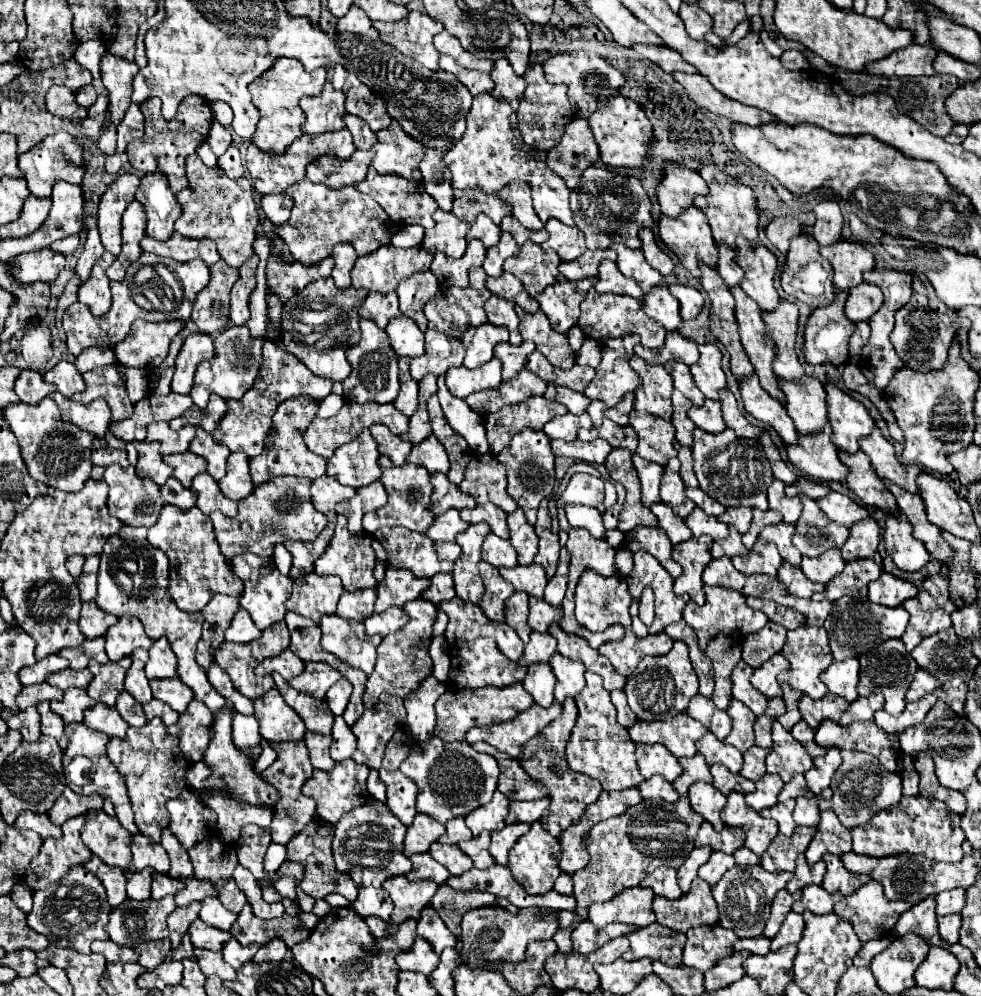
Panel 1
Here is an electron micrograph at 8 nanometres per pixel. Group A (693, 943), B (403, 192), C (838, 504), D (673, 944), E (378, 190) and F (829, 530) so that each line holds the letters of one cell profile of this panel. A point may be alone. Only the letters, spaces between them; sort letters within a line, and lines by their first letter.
A
B E
C
D
F

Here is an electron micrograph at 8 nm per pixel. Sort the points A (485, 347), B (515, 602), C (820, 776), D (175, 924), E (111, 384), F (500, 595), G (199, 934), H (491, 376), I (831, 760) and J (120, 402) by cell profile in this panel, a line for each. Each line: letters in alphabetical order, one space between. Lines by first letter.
A
B
C I
D
E J
F
G
H

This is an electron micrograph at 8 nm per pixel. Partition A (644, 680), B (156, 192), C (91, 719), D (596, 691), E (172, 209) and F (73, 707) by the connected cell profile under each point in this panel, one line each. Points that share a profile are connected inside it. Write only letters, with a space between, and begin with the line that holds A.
A
B E
C
D
F

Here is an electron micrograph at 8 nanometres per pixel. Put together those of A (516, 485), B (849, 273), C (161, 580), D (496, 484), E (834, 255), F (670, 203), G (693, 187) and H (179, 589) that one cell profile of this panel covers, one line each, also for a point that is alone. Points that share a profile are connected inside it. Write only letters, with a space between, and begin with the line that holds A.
A
B E
C
D
F G
H

